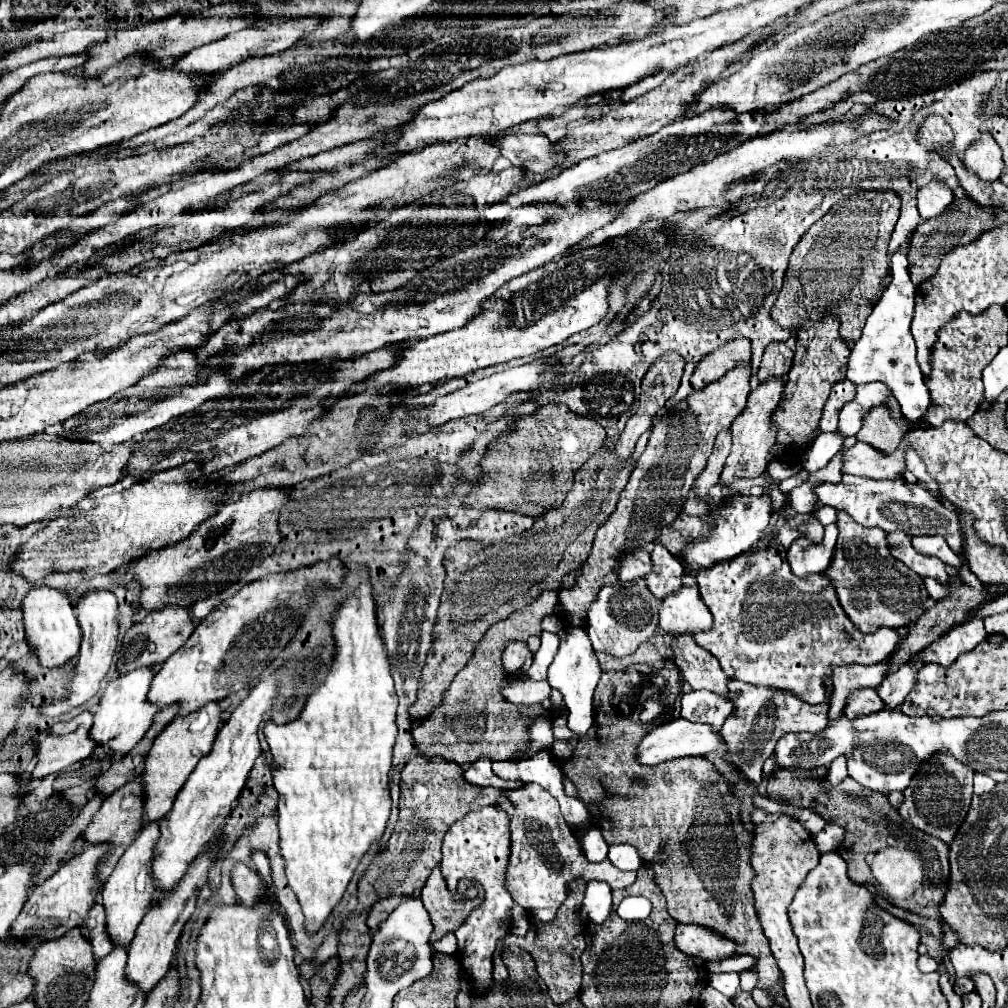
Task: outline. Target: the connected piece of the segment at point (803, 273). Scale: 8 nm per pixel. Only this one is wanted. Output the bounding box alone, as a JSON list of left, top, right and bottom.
[771,190,899,344]

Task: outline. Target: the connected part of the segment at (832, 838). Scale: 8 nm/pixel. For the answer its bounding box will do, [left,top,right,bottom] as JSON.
[815,824,845,852]

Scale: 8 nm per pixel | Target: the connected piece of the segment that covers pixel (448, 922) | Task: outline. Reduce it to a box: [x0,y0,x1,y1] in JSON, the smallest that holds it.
[421,868,477,942]

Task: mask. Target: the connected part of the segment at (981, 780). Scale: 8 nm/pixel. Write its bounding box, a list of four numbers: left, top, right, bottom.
[975,774,995,794]

